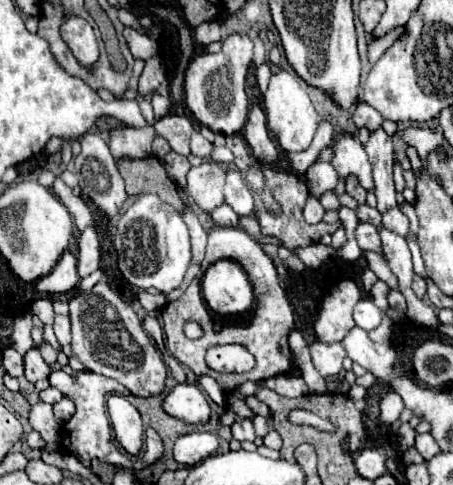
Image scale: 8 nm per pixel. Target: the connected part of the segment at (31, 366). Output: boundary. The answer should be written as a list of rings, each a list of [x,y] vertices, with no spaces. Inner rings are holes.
[[[37,348],[29,350],[25,354],[25,378],[35,384],[37,380],[49,378],[49,374],[51,374],[51,366],[41,358],[39,350]]]

